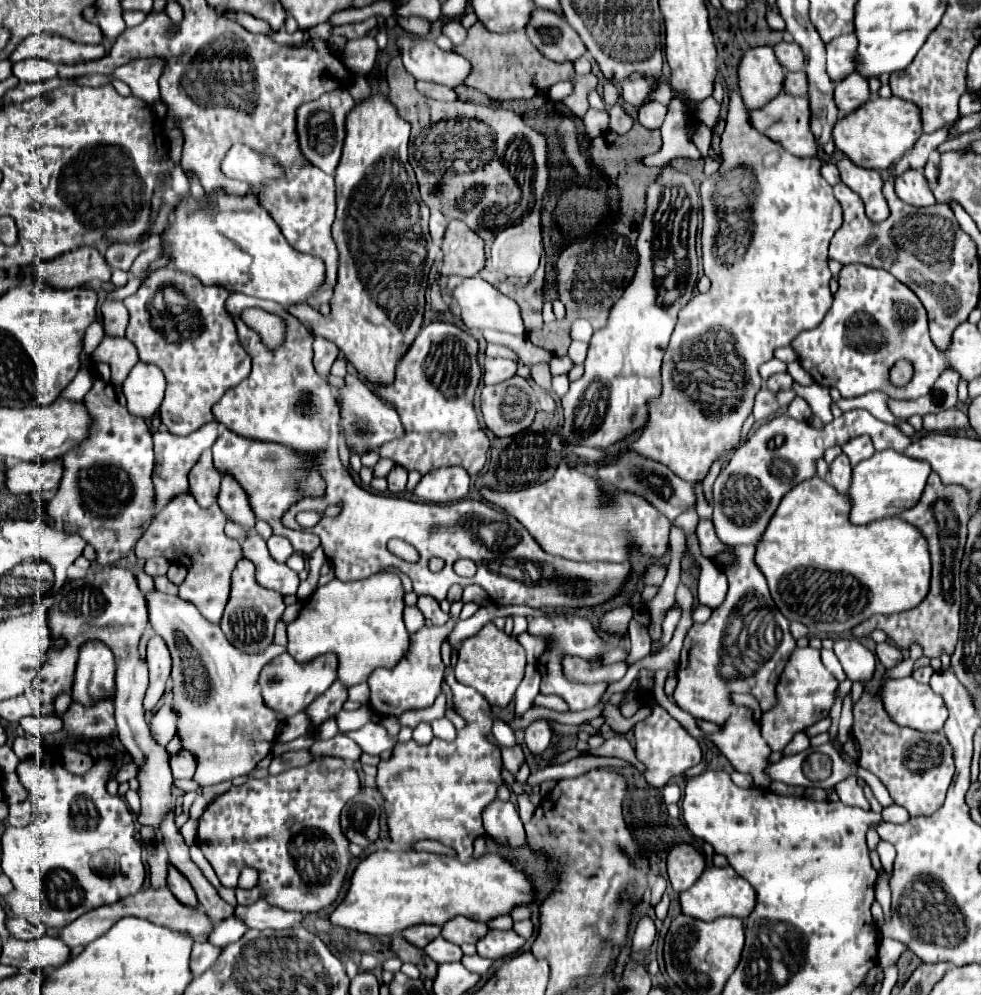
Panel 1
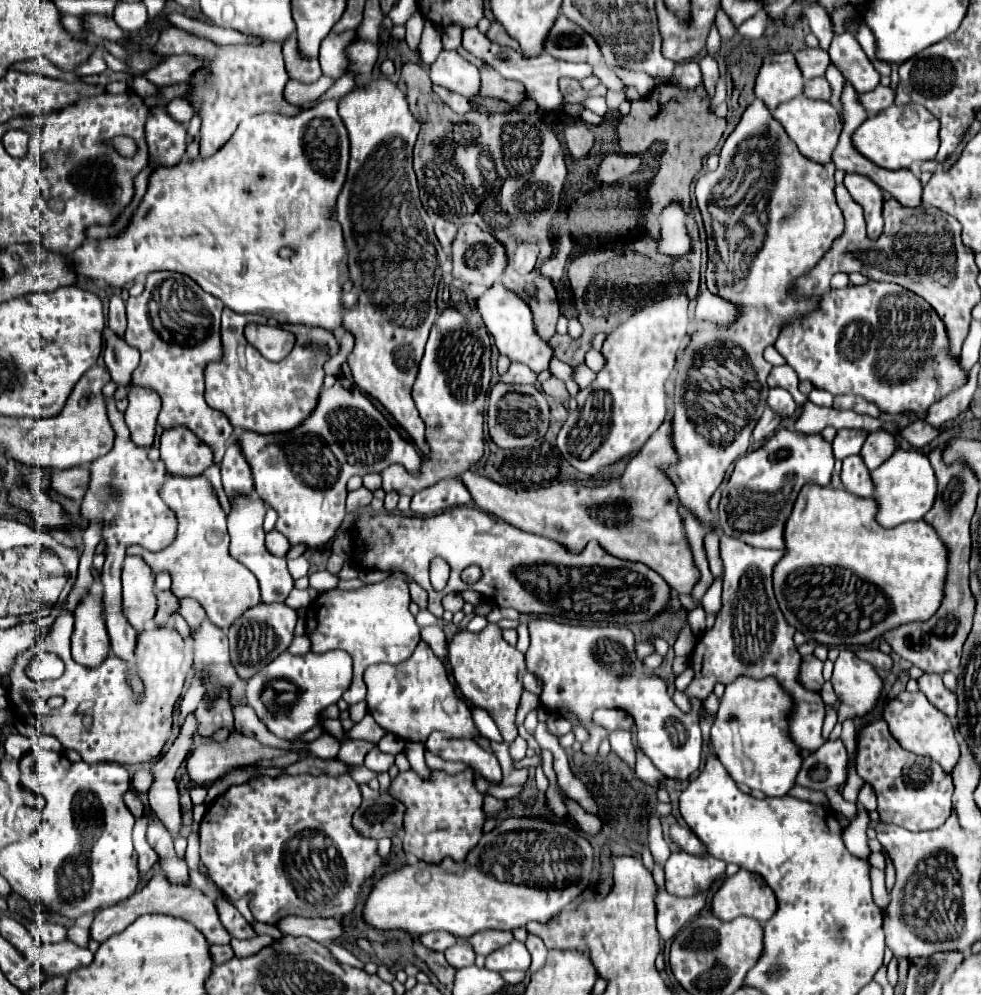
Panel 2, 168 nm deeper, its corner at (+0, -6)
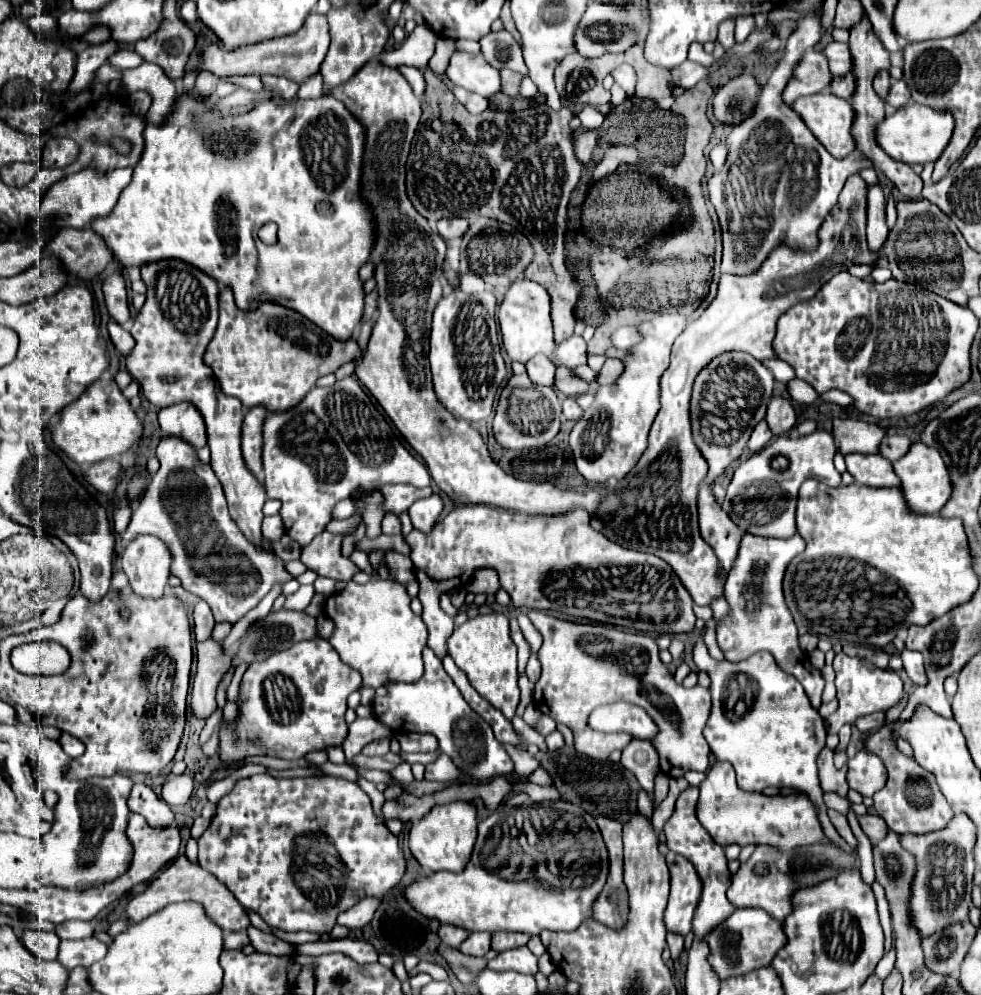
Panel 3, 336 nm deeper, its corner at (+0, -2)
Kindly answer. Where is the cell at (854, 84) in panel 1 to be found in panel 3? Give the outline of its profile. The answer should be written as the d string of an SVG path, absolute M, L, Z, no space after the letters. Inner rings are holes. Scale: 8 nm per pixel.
M895 81L895 83L891 85L891 91L889 91L887 101L885 101L887 107L889 107L889 109L899 109L899 107L905 107L909 101L911 101L911 91L907 89L907 83Z

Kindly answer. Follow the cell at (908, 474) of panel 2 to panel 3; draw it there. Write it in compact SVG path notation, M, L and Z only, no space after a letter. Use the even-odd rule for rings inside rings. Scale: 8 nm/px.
M913 443L911 451L907 451L907 455L899 459L899 463L895 463L893 467L895 467L895 473L901 477L901 489L911 511L921 515L937 515L943 509L943 505L951 499L953 483L951 483L949 471L943 463L941 453L935 451L933 447L927 447L923 443Z

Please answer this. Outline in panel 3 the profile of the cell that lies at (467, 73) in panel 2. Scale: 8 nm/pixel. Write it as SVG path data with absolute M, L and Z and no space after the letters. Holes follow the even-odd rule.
M455 51L447 75L455 85L479 93L483 97L493 97L501 91L501 75L485 61L483 55Z

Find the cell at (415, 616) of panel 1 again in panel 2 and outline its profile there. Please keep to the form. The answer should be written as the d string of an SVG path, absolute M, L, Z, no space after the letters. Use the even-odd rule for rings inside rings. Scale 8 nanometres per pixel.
M433 625L433 627L423 627L421 629L421 639L431 645L431 649L435 651L435 655L439 655L441 659L445 659L447 653L447 645L445 645L445 633L441 627Z

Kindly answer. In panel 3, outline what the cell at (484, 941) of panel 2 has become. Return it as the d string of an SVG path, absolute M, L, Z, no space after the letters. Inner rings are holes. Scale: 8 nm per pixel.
M499 931L493 935L493 949L495 951L507 951L507 949L515 949L515 947L523 947L527 945L527 941L531 939L531 935L523 933L505 933L505 931Z

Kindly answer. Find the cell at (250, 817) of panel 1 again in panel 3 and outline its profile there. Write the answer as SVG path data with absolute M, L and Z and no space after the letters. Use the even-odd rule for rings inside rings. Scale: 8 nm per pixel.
M269 773L251 775L233 787L217 805L217 815L199 837L197 863L231 887L243 907L259 913L267 925L291 931L329 935L337 915L367 895L385 895L405 875L405 857L397 837L375 817L359 785L339 777L281 779Z

